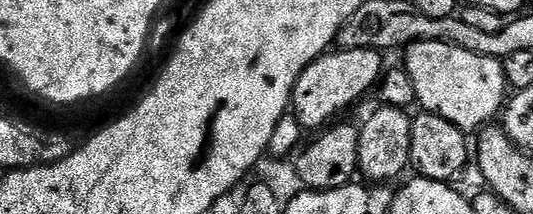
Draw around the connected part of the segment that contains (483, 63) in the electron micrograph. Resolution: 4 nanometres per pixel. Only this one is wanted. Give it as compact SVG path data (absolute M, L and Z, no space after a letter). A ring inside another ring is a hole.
M415 41L406 46L407 62L405 68L413 83L413 91L418 108L425 113L441 115L441 119L449 119L462 133L471 135L476 131L490 126L491 121L500 116L505 102L509 97L505 71L500 58L473 55L473 51L461 51L461 47L449 47L449 43L436 41Z

